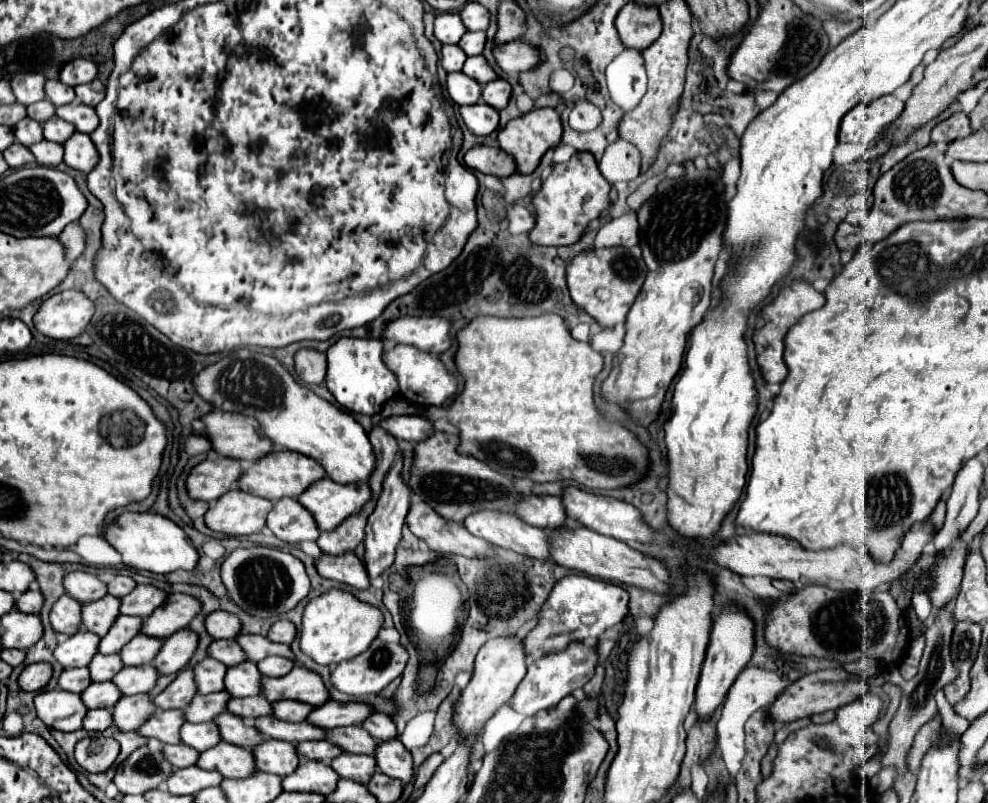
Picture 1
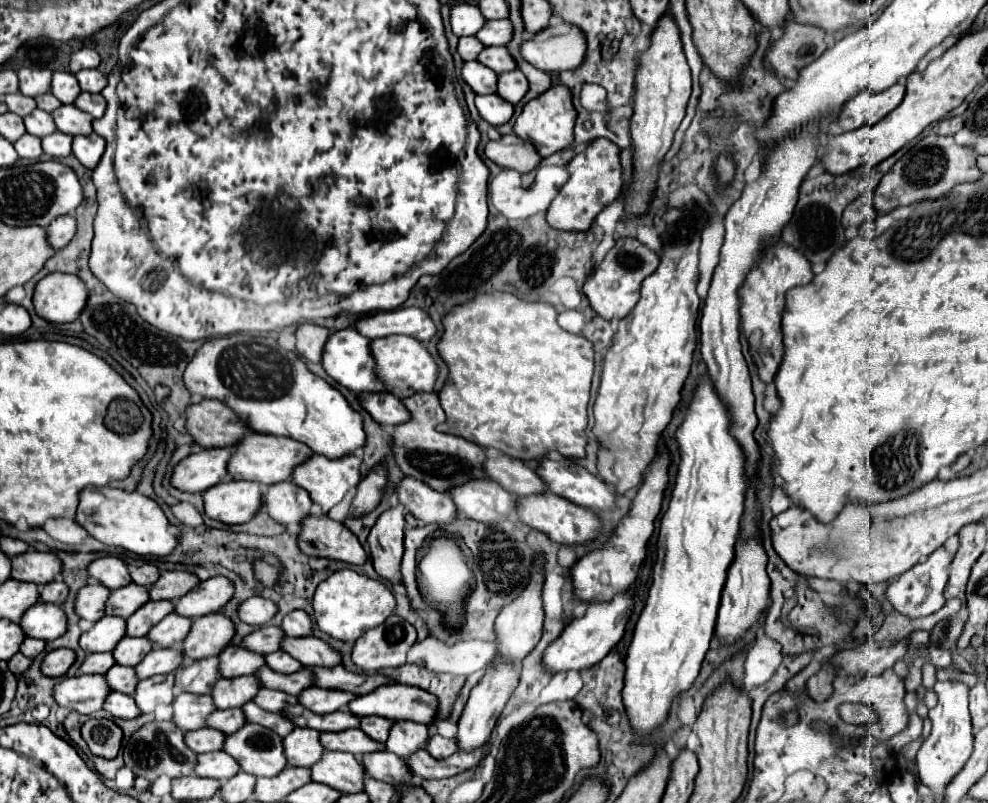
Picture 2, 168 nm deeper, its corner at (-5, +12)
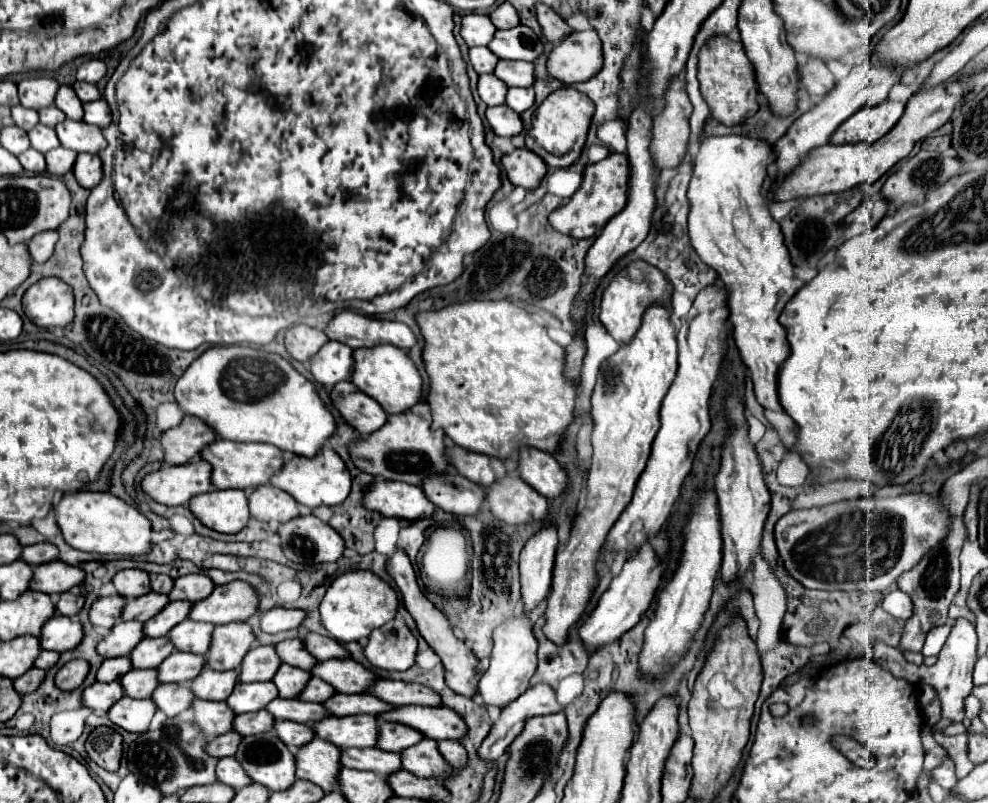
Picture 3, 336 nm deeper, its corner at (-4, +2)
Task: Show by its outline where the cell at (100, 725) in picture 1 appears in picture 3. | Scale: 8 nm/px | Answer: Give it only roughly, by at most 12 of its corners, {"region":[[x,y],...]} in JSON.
{"region":[[152,699],[116,701],[108,719],[130,733],[144,733],[156,705]]}

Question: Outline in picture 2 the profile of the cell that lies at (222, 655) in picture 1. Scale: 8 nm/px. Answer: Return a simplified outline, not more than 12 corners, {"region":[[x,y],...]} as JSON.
{"region":[[259,627],[245,637],[251,651],[269,655],[281,649],[279,627]]}

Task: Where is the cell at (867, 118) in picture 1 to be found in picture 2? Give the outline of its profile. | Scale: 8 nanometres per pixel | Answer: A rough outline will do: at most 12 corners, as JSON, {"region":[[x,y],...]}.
{"region":[[903,85],[863,89],[837,119],[841,131],[879,123],[905,97]]}

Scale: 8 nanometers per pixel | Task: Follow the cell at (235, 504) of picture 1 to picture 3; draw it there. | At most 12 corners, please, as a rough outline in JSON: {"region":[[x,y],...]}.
{"region":[[212,489],[190,511],[218,533],[238,533],[250,519],[248,495]]}

